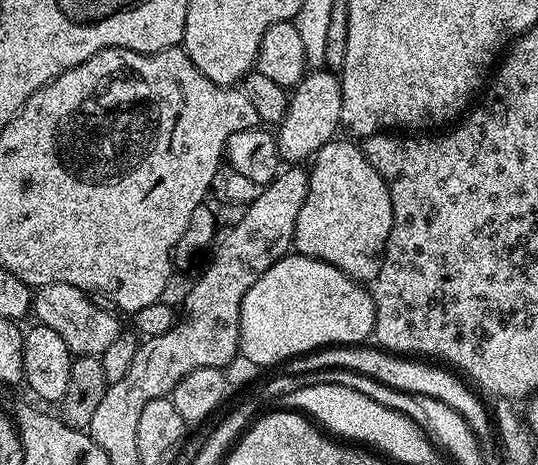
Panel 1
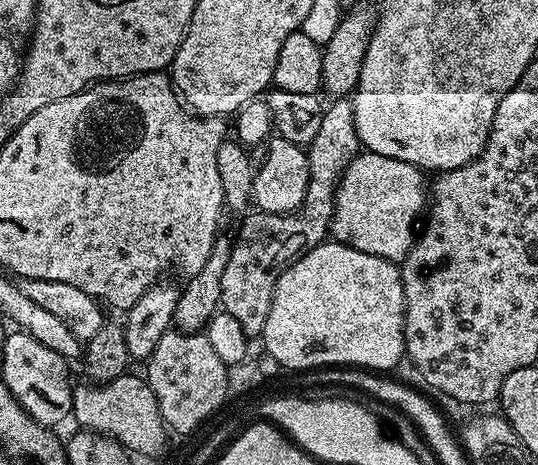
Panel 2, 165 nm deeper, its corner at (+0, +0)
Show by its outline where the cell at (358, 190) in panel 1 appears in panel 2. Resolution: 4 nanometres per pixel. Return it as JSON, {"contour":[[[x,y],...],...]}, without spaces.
{"contour":[[[361,151],[342,173],[340,184],[336,187],[336,206],[332,210],[331,235],[339,243],[348,244],[354,250],[362,250],[362,254],[374,254],[378,258],[403,262],[418,235],[416,216],[425,215],[426,205],[430,200],[424,176],[425,173],[410,162],[398,162],[398,158],[386,158],[382,154]]]}

